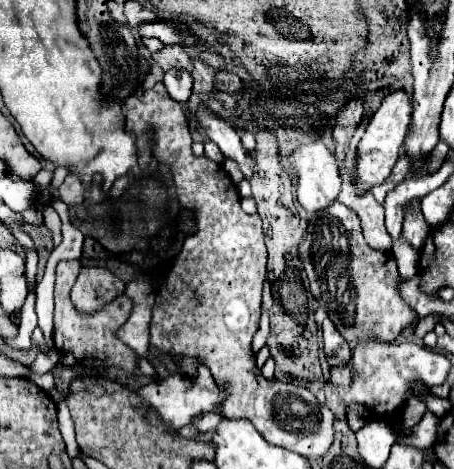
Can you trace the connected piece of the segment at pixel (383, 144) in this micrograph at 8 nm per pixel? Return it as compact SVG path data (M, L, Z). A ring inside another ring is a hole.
M405 88L393 90L387 94L379 106L379 110L371 116L369 126L357 146L359 158L357 158L357 184L361 184L361 192L369 190L373 184L381 184L393 170L395 162L401 156L401 146L407 136L409 124L413 114L413 94Z

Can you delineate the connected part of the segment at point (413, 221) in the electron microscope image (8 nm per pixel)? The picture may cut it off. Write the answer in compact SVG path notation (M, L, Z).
M407 212L405 214L405 222L403 222L403 232L401 232L401 238L405 242L409 242L415 250L419 250L425 242L425 218L423 216L417 216L417 212Z

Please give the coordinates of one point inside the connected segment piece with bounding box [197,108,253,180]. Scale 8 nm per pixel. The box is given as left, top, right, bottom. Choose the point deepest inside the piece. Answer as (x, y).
(225, 136)

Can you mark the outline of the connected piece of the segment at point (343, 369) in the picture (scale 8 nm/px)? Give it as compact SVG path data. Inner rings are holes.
M349 364L331 366L331 380L333 380L337 386L349 388L349 380L351 380L351 366L349 366Z

